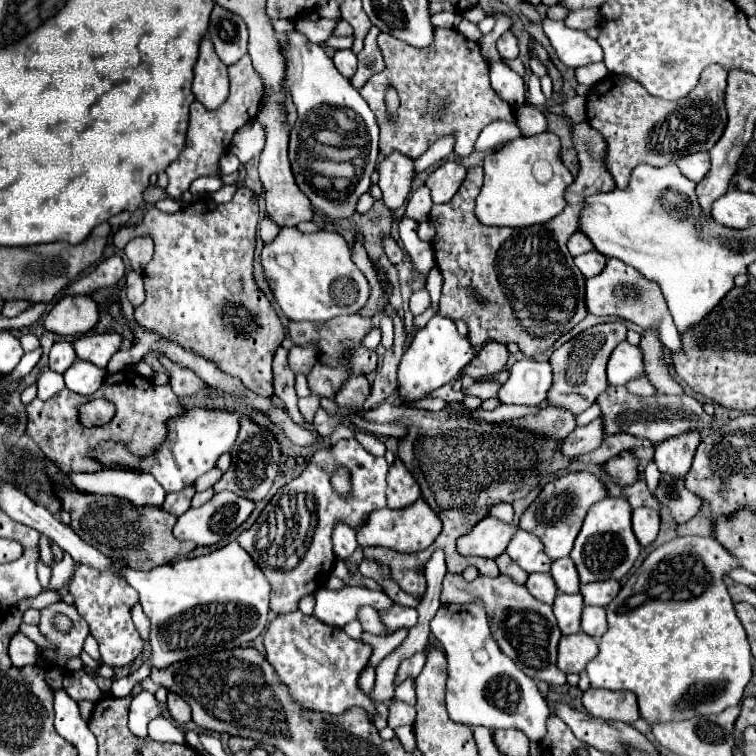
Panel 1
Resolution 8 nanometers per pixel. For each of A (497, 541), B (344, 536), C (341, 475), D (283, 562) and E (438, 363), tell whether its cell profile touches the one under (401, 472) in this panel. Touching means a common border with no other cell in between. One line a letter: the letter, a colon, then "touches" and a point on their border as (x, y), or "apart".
A: apart
B: apart
C: apart
D: touches (386, 486)
E: apart

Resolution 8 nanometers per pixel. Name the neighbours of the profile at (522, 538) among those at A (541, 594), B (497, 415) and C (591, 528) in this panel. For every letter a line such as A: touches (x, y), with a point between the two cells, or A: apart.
A: touches (539, 572)
B: apart
C: apart

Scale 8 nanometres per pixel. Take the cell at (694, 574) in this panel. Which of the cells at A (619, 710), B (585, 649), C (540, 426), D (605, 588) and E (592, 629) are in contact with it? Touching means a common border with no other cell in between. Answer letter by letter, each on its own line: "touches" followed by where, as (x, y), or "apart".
A: touches (620, 690)
B: touches (593, 657)
C: apart
D: touches (614, 598)
E: touches (607, 624)

